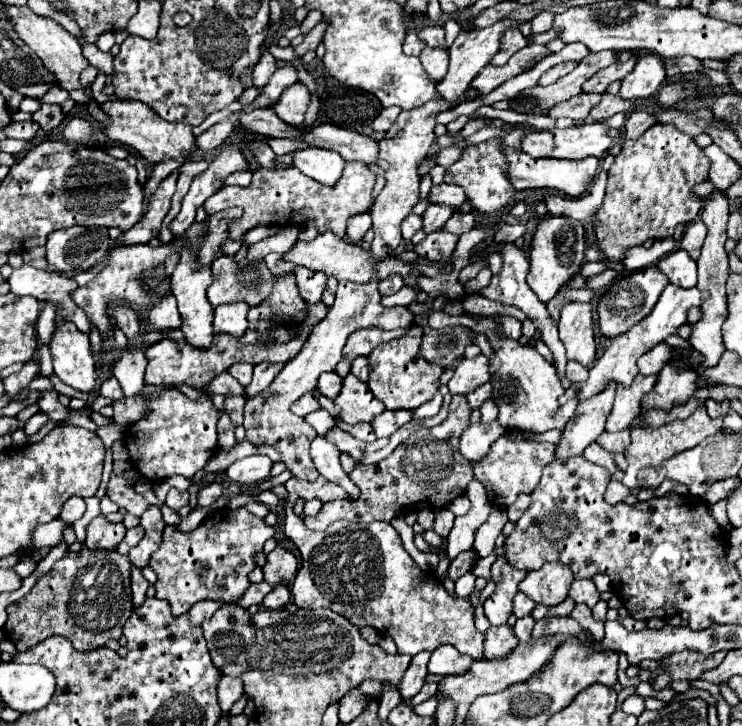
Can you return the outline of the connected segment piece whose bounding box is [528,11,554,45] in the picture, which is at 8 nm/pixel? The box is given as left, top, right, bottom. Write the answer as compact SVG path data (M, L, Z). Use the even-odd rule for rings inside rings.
M542 11L540 15L536 15L536 17L532 19L532 33L530 33L530 37L528 37L528 45L532 43L532 37L534 37L534 35L552 29L552 19L554 19L554 15L548 13L548 11Z

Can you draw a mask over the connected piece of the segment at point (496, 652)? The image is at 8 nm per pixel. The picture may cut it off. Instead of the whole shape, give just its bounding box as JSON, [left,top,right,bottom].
[484,625,518,659]

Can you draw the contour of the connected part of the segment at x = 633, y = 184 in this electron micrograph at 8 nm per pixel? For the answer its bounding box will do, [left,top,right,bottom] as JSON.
[594,123,710,263]

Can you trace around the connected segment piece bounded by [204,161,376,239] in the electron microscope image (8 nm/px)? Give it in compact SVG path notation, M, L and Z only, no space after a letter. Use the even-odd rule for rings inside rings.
M348 161L344 165L344 173L336 185L320 185L318 181L304 177L298 169L256 169L252 175L252 183L248 187L230 187L226 185L218 193L214 193L204 209L208 215L218 213L228 207L242 207L244 215L240 221L230 225L230 237L238 239L246 231L256 225L296 225L296 227L316 227L318 233L332 231L336 237L346 235L346 221L356 215L368 211L372 203L372 187L376 175L362 161Z

